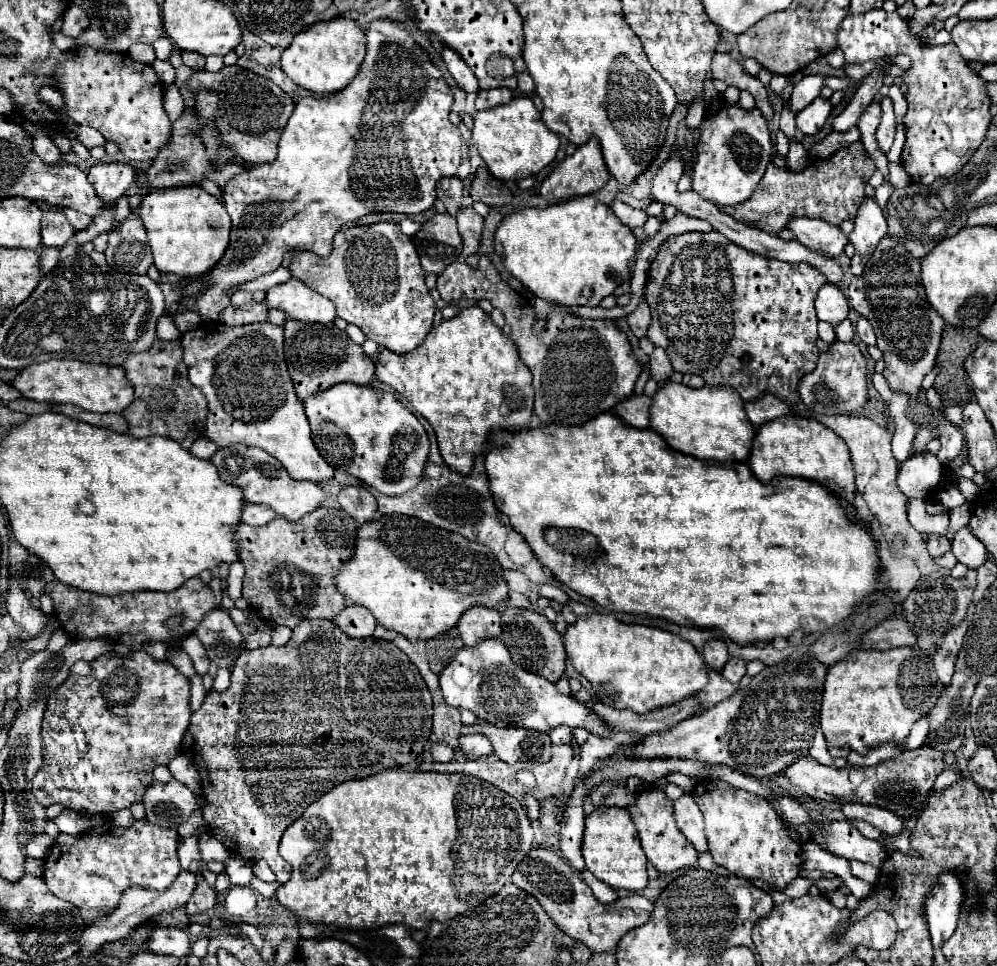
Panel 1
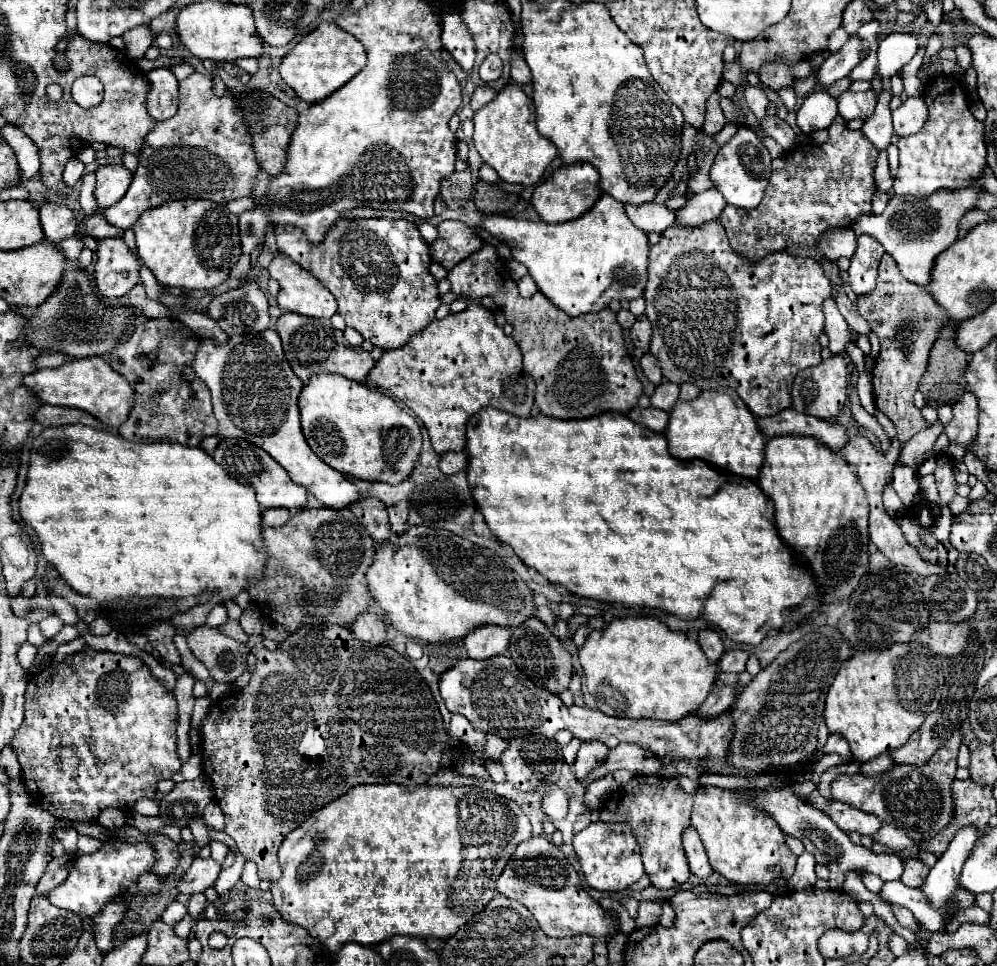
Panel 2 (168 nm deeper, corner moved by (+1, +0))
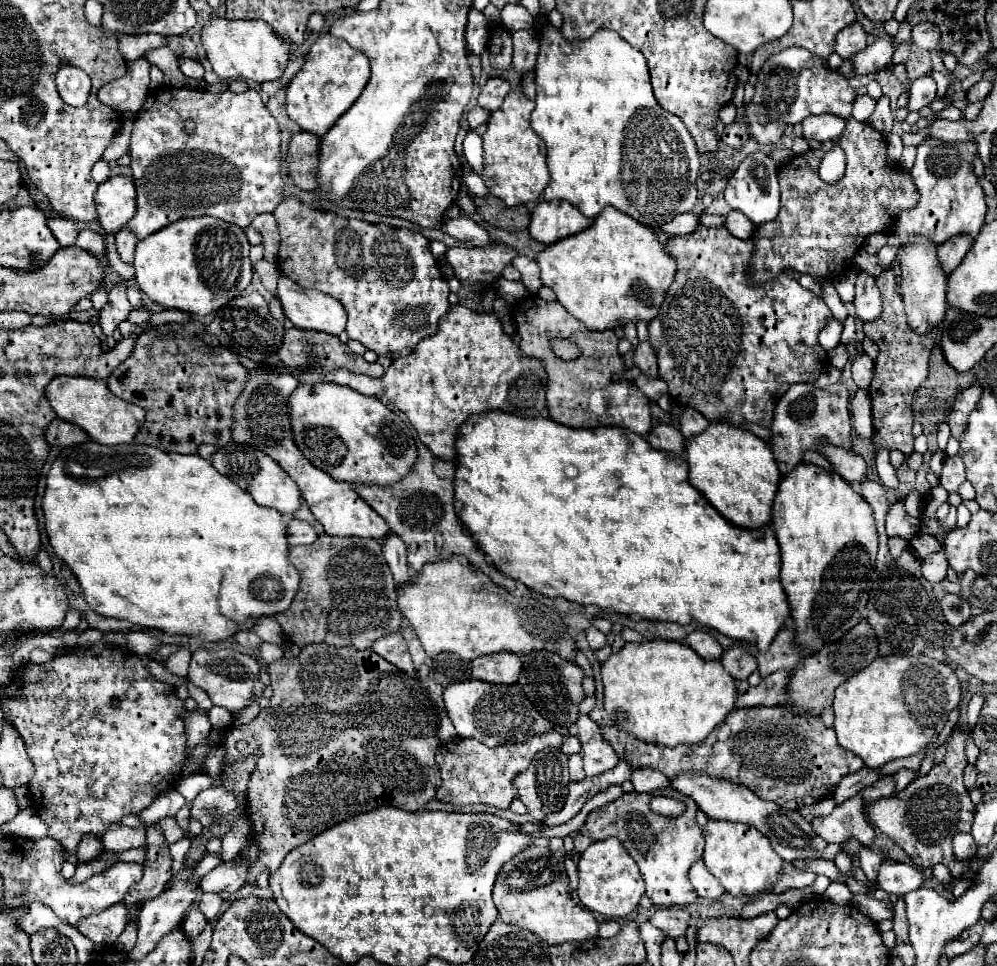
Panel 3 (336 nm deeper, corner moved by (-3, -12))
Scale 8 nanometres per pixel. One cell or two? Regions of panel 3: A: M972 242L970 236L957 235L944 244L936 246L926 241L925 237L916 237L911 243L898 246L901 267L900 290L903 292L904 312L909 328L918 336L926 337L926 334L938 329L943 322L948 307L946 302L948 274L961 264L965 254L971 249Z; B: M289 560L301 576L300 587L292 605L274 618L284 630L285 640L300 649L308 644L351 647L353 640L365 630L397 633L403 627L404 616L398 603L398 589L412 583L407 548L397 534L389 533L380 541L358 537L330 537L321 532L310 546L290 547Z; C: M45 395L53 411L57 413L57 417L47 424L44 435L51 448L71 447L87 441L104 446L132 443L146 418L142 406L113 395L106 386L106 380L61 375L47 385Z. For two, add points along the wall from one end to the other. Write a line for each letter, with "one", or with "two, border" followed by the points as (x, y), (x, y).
A: two, border (938, 246), (936, 248), (936, 260), (940, 268), (947, 275)
B: two, border (382, 540), (382, 556), (386, 561), (394, 582), (399, 587)
C: two, border (57, 417), (77, 425), (90, 440)

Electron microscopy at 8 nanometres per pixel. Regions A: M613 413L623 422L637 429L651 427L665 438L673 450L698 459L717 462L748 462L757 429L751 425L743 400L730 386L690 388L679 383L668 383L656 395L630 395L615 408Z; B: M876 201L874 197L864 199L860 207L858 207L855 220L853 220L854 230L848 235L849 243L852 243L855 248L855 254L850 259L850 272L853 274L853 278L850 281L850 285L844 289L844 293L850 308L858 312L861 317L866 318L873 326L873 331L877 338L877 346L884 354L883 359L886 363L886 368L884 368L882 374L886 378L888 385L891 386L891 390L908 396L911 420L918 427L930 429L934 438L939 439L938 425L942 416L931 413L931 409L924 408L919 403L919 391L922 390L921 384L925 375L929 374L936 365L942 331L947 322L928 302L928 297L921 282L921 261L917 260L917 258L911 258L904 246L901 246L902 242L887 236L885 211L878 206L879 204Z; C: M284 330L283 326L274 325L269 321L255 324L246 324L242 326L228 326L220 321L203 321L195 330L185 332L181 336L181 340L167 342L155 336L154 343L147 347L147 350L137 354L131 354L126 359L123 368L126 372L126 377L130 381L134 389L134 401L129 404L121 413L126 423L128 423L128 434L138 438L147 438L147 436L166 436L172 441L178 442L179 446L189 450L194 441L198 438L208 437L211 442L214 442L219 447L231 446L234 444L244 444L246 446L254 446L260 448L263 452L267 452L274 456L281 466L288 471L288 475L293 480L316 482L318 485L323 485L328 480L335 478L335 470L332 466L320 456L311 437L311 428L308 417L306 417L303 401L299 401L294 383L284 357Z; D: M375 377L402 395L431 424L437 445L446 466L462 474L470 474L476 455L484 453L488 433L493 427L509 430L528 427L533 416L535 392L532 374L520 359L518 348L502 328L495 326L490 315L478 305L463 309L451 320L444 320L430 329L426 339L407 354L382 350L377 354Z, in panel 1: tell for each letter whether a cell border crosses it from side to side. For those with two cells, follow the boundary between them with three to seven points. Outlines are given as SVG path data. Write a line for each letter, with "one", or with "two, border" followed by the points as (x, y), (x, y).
A: two, border (652, 397), (652, 404), (649, 407), (650, 426)
B: two, border (886, 235), (871, 252), (862, 273), (853, 277)
C: two, border (181, 340), (187, 377), (206, 399), (208, 412), (205, 436)
D: one

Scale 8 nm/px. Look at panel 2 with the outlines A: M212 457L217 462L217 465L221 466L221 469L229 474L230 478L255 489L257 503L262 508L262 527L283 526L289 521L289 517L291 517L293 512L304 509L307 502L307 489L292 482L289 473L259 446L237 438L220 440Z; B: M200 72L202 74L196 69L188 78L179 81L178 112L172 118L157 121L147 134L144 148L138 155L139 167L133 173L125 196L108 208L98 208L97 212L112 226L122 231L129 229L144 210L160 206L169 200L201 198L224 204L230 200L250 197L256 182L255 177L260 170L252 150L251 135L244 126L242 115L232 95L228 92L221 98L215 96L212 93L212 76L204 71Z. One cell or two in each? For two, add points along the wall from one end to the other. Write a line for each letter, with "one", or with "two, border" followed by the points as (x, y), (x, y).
A: two, border (262, 509), (278, 506), (293, 511)
B: one

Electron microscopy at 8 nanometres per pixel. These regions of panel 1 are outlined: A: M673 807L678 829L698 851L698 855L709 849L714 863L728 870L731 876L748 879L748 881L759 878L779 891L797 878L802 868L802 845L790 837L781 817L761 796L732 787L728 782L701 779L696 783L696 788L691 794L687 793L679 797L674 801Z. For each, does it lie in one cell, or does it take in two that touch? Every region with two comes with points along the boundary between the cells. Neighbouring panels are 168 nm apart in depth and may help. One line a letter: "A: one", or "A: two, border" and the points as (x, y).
A: two, border (691, 794), (703, 817), (704, 834), (709, 848)

